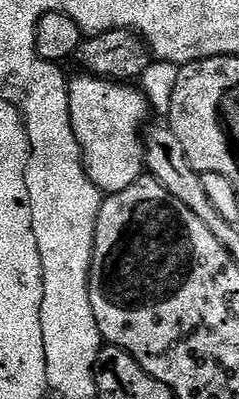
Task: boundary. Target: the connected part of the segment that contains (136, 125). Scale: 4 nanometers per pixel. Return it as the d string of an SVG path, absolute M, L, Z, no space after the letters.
M86 72L80 75L70 79L67 95L71 127L83 153L83 167L89 180L104 195L125 192L129 184L145 174L143 132L149 122L147 98L134 85L96 78Z

